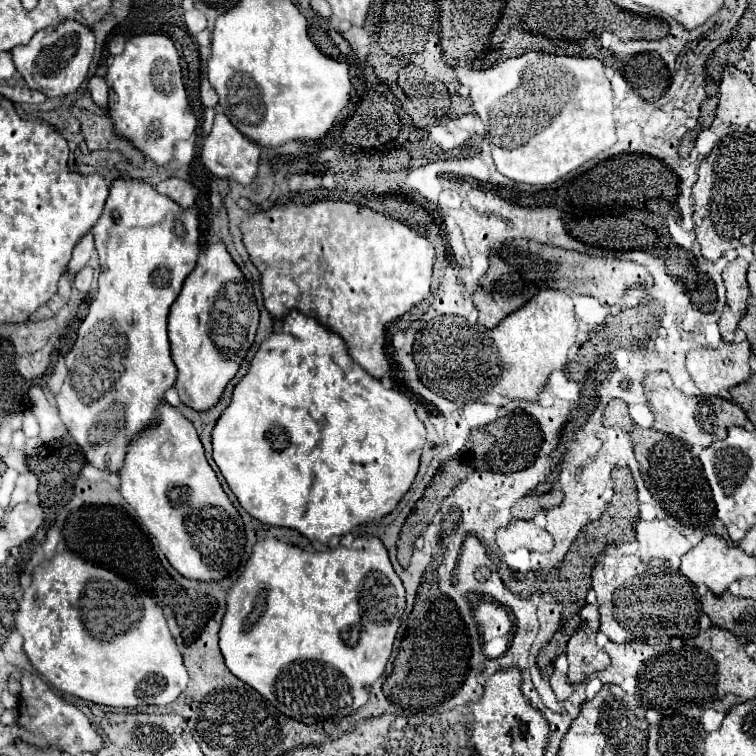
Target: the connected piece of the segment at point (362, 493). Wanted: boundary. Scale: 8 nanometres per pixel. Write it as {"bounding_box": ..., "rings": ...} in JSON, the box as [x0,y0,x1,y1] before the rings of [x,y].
{"bounding_box":[212,312,426,544],"rings":[[[290,312],[284,320],[282,320],[282,328],[274,330],[262,344],[260,350],[256,352],[250,372],[242,378],[242,382],[236,386],[234,396],[232,396],[232,404],[224,410],[224,414],[220,416],[220,420],[214,426],[212,432],[212,444],[214,444],[214,462],[218,464],[222,476],[226,478],[230,490],[234,492],[234,496],[238,498],[240,506],[254,516],[256,520],[270,524],[270,526],[280,526],[280,528],[292,528],[298,530],[302,536],[306,536],[308,540],[318,540],[322,544],[326,544],[332,536],[342,536],[348,534],[352,528],[368,524],[368,522],[376,522],[380,518],[384,518],[386,514],[390,514],[398,502],[404,498],[404,494],[410,490],[416,474],[418,474],[418,466],[420,466],[420,456],[422,456],[422,446],[426,442],[426,428],[424,424],[418,420],[410,400],[402,394],[398,394],[396,390],[388,390],[380,384],[380,380],[372,378],[368,372],[364,372],[360,366],[356,366],[352,362],[352,358],[346,352],[346,344],[340,336],[332,334],[330,330],[322,328],[320,322],[316,322],[310,316],[304,316],[300,312]]]}

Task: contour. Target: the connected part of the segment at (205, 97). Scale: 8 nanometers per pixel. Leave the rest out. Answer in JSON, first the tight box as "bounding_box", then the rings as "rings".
{"bounding_box":[200,77,218,108],"rings":[[[206,77],[200,83],[200,99],[207,108],[214,108],[218,103],[218,95]]]}

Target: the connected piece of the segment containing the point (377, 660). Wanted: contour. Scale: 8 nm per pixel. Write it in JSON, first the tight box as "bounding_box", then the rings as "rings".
{"bounding_box":[220,536,406,724],"rings":[[[358,536],[350,548],[339,545],[328,550],[328,552],[312,552],[312,554],[304,552],[302,548],[284,544],[276,538],[264,538],[254,546],[254,552],[248,558],[242,574],[232,584],[232,588],[228,590],[228,598],[226,598],[228,610],[224,614],[222,628],[220,628],[220,650],[224,654],[228,670],[236,678],[240,678],[244,684],[248,684],[250,688],[260,692],[264,698],[268,698],[286,716],[290,716],[294,720],[300,720],[304,724],[340,720],[344,716],[350,716],[352,712],[356,712],[360,706],[364,706],[368,702],[370,686],[386,670],[386,664],[388,664],[388,658],[392,654],[392,646],[394,646],[394,640],[396,640],[396,632],[400,628],[400,618],[402,618],[402,612],[406,608],[404,602],[406,602],[404,600],[404,586],[402,586],[400,578],[396,576],[390,560],[388,560],[388,550],[384,548],[384,544],[376,536]]]}

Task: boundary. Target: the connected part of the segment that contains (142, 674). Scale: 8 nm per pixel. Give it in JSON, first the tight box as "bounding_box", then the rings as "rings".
{"bounding_box":[16,552,188,708],"rings":[[[72,552],[56,554],[52,560],[42,562],[40,566],[36,566],[36,570],[32,574],[32,584],[24,590],[22,602],[18,606],[18,624],[16,624],[16,630],[24,638],[24,652],[28,654],[32,666],[52,686],[56,686],[58,690],[62,690],[66,694],[82,698],[86,702],[94,702],[94,704],[102,704],[102,706],[116,706],[116,708],[136,708],[136,706],[148,706],[148,704],[152,704],[152,706],[166,706],[166,704],[172,704],[182,694],[182,690],[188,684],[188,672],[184,668],[182,654],[180,654],[180,650],[178,650],[178,646],[176,646],[176,642],[174,642],[174,638],[172,638],[172,634],[168,630],[166,618],[162,614],[162,608],[156,604],[156,600],[152,596],[148,596],[146,592],[136,590],[130,582],[118,578],[114,572],[104,570],[104,568],[92,564],[92,562],[86,562],[86,560],[78,558]]]}

